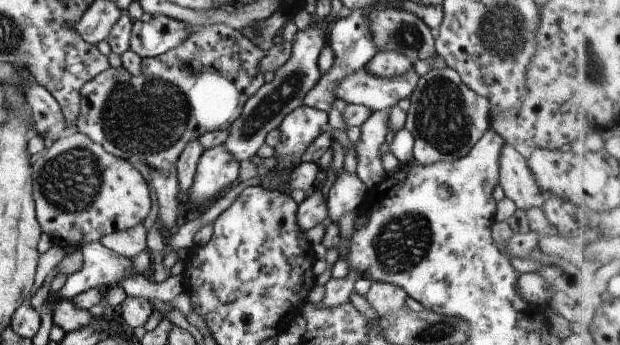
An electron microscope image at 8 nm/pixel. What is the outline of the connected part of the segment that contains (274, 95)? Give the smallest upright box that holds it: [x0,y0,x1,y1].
[222,23,328,161]

